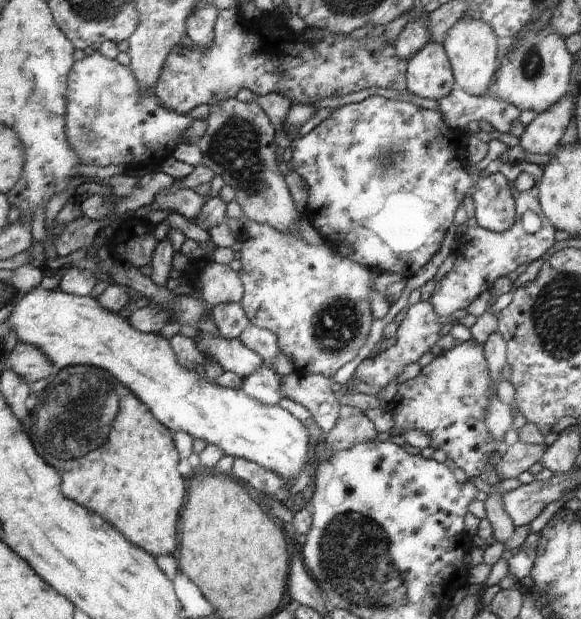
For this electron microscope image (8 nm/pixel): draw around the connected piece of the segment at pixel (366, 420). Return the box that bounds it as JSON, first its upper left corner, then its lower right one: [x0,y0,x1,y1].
[325,404,381,453]

